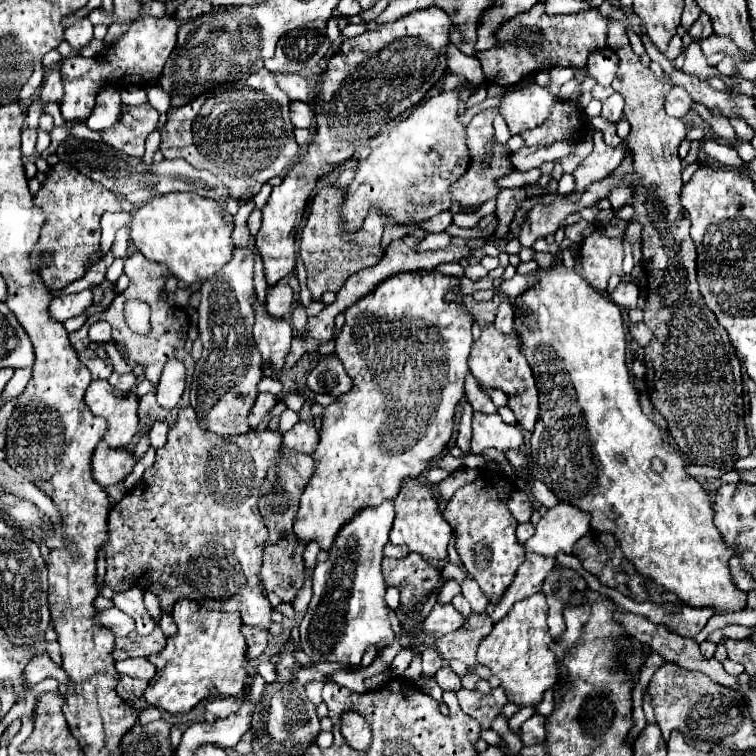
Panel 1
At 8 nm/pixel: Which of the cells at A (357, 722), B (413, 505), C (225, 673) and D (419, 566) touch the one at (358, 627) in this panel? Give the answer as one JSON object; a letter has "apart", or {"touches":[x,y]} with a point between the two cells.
{"A":"apart","B":{"touches":[392,521]},"C":"apart","D":{"touches":[382,573]}}

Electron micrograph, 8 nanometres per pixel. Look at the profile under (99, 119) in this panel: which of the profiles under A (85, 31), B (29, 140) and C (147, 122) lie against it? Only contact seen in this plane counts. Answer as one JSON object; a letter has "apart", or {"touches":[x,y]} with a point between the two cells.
{"A":"apart","B":"apart","C":{"touches":[114,122]}}

